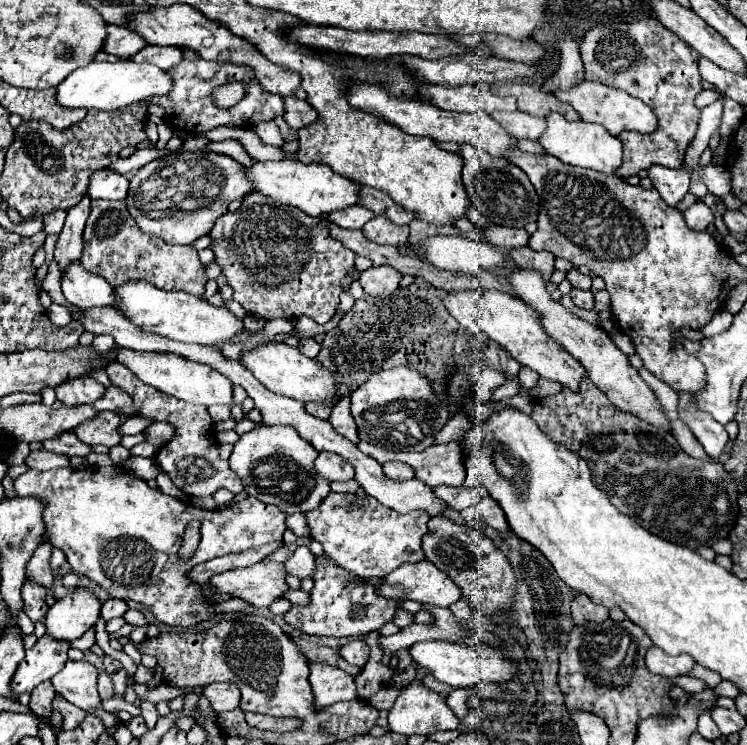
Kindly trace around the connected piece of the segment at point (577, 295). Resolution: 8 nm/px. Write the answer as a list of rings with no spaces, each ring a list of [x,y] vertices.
[[[572,288],[570,296],[572,296],[572,300],[574,300],[574,304],[578,308],[584,308],[584,310],[592,310],[594,308],[594,294],[592,292],[584,292],[584,290]]]

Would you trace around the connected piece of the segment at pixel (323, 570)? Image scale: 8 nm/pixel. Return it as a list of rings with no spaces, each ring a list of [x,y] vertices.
[[[316,558],[314,588],[310,592],[308,606],[292,606],[284,620],[296,630],[312,636],[334,636],[334,638],[358,638],[368,632],[380,630],[384,624],[394,620],[398,604],[394,600],[384,600],[376,596],[376,588],[364,580],[352,582],[350,574],[330,558]]]

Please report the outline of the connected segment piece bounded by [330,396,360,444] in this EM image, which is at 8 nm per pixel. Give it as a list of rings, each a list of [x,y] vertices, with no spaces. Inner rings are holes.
[[[344,396],[344,400],[340,400],[340,404],[336,404],[336,408],[332,408],[330,424],[338,434],[348,438],[350,442],[354,442],[354,444],[360,442],[356,422],[352,420],[352,414],[350,414],[350,398],[348,396]]]

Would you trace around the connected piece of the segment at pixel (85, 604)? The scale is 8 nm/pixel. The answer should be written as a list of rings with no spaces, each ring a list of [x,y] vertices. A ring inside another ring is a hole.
[[[76,588],[72,594],[56,600],[46,614],[46,632],[58,640],[80,638],[100,618],[102,602],[94,592]]]

